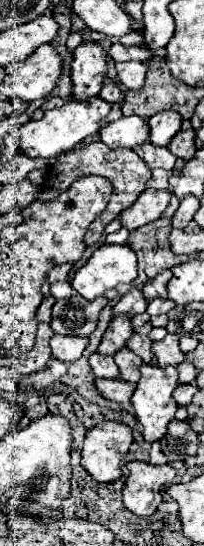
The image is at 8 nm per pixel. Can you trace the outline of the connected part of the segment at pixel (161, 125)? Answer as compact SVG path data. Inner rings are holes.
M160 111L148 119L150 125L150 143L168 145L170 139L182 127L182 115L176 111Z

